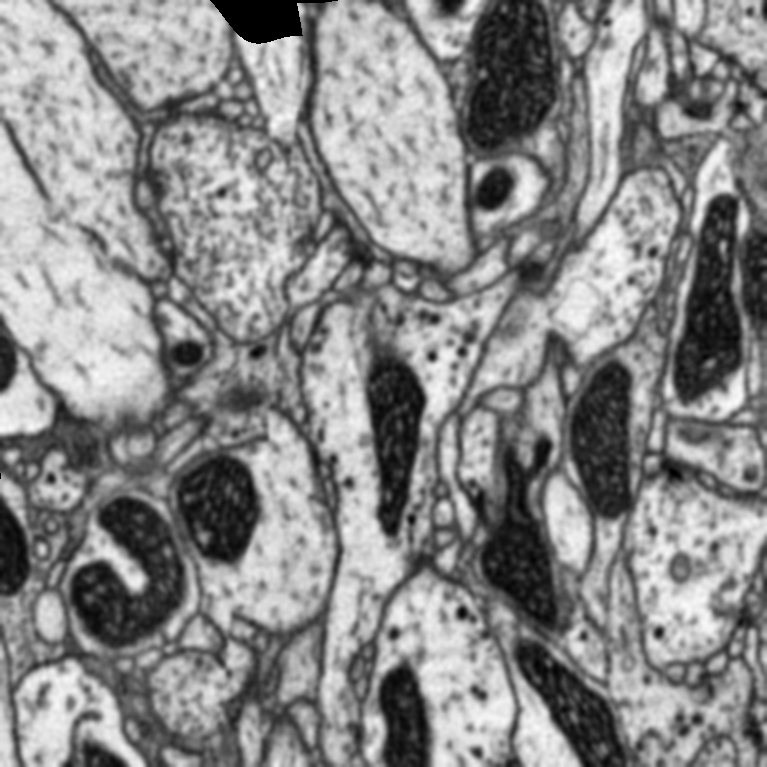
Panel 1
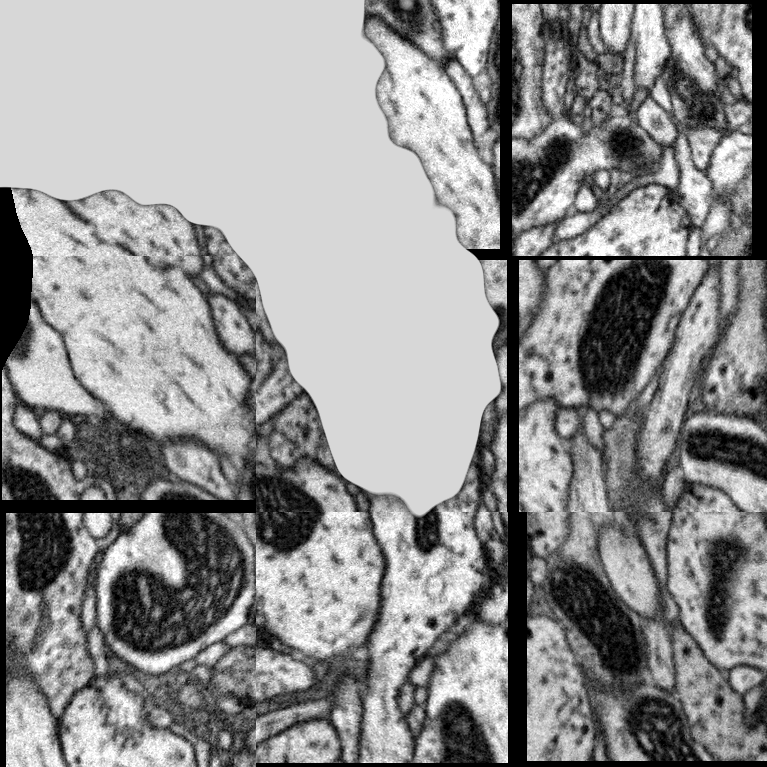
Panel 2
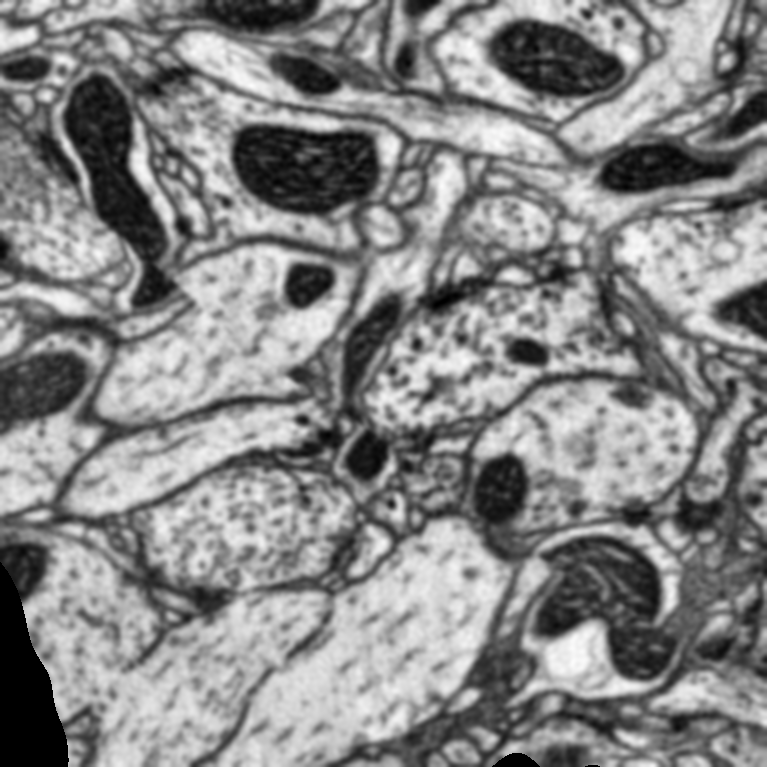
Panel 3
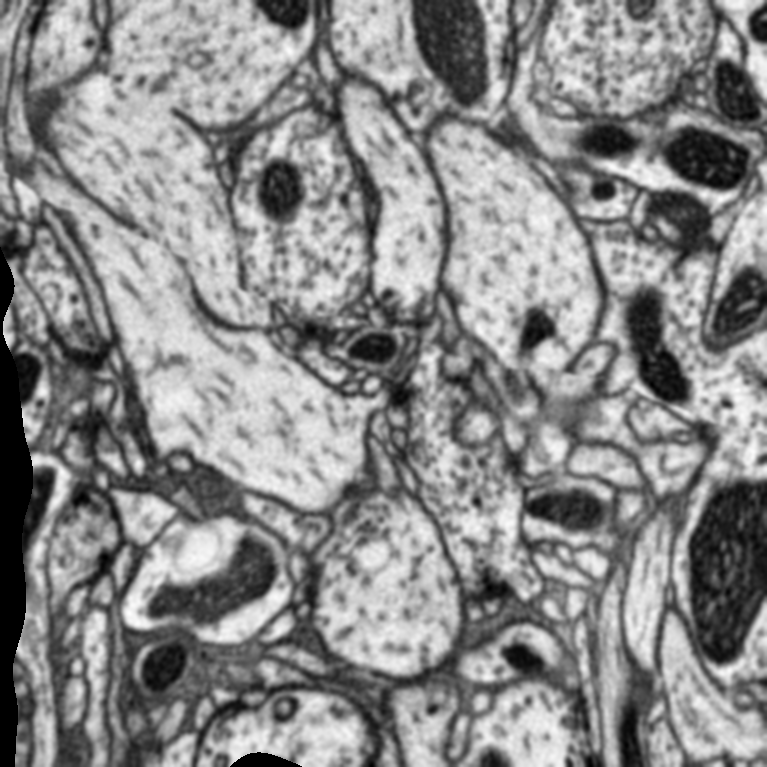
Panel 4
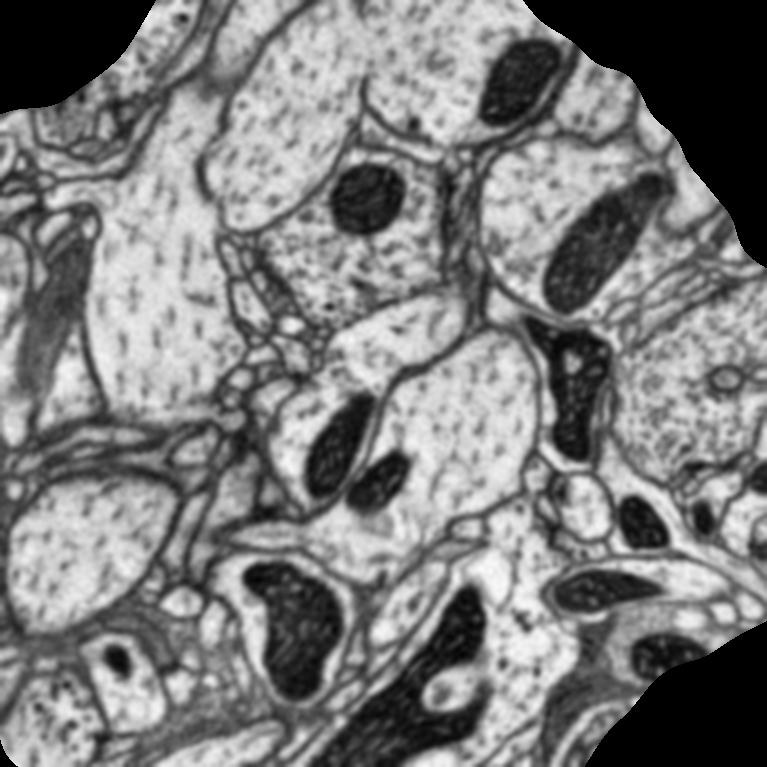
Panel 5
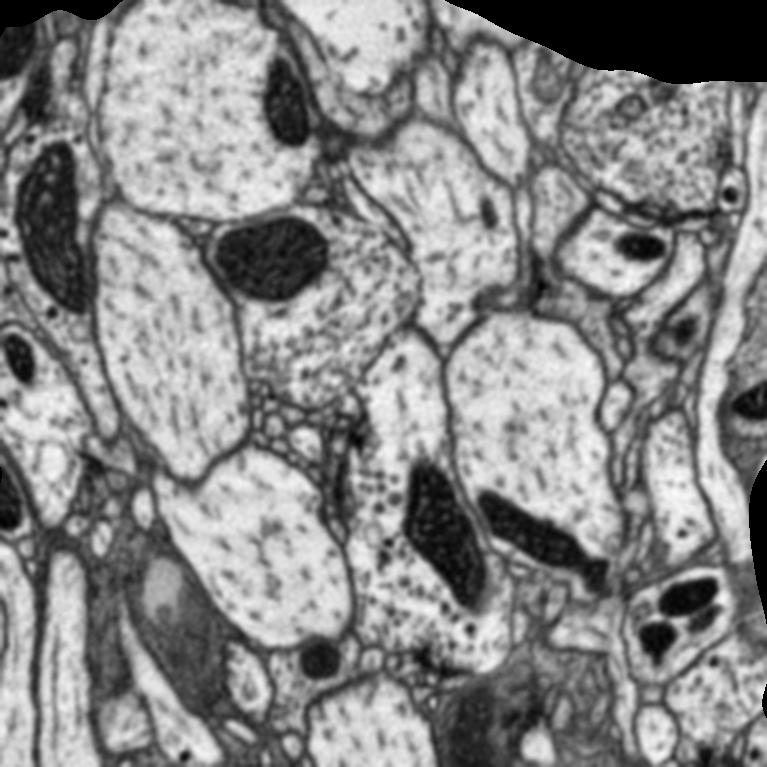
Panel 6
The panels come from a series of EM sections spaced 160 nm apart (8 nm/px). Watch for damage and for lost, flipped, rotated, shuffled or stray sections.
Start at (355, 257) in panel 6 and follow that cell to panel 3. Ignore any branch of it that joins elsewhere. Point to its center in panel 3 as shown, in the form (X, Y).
(247, 526)

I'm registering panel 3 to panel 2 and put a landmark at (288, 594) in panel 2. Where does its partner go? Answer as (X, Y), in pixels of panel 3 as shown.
(608, 493)

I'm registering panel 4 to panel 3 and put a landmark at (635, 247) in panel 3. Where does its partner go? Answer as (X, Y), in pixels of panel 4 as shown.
(555, 642)

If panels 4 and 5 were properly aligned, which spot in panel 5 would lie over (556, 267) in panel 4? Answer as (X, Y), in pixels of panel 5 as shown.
(479, 438)

